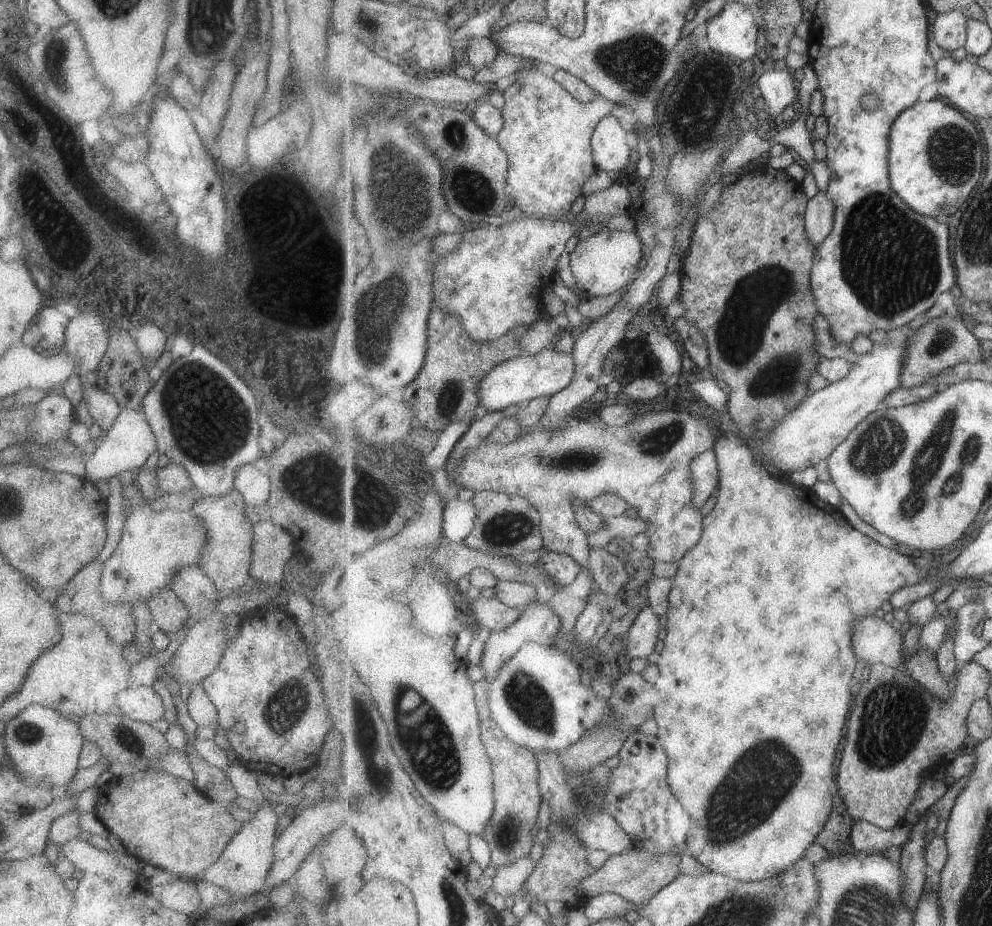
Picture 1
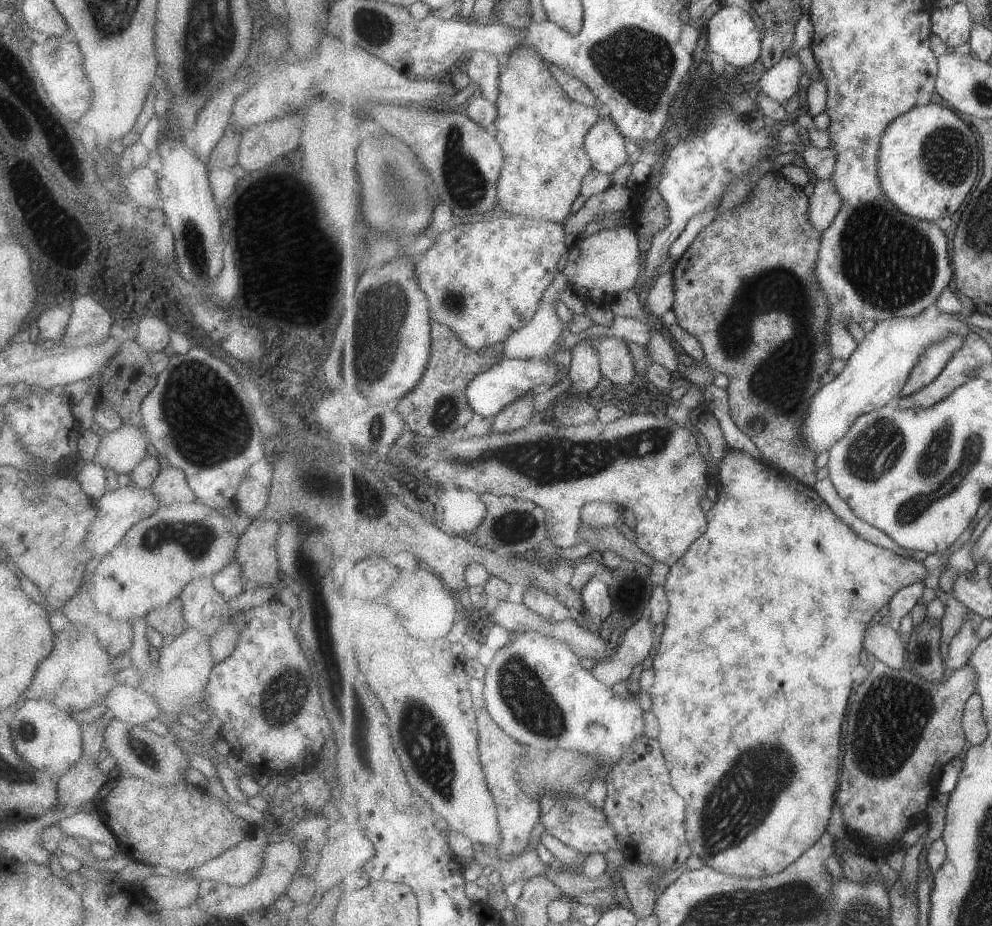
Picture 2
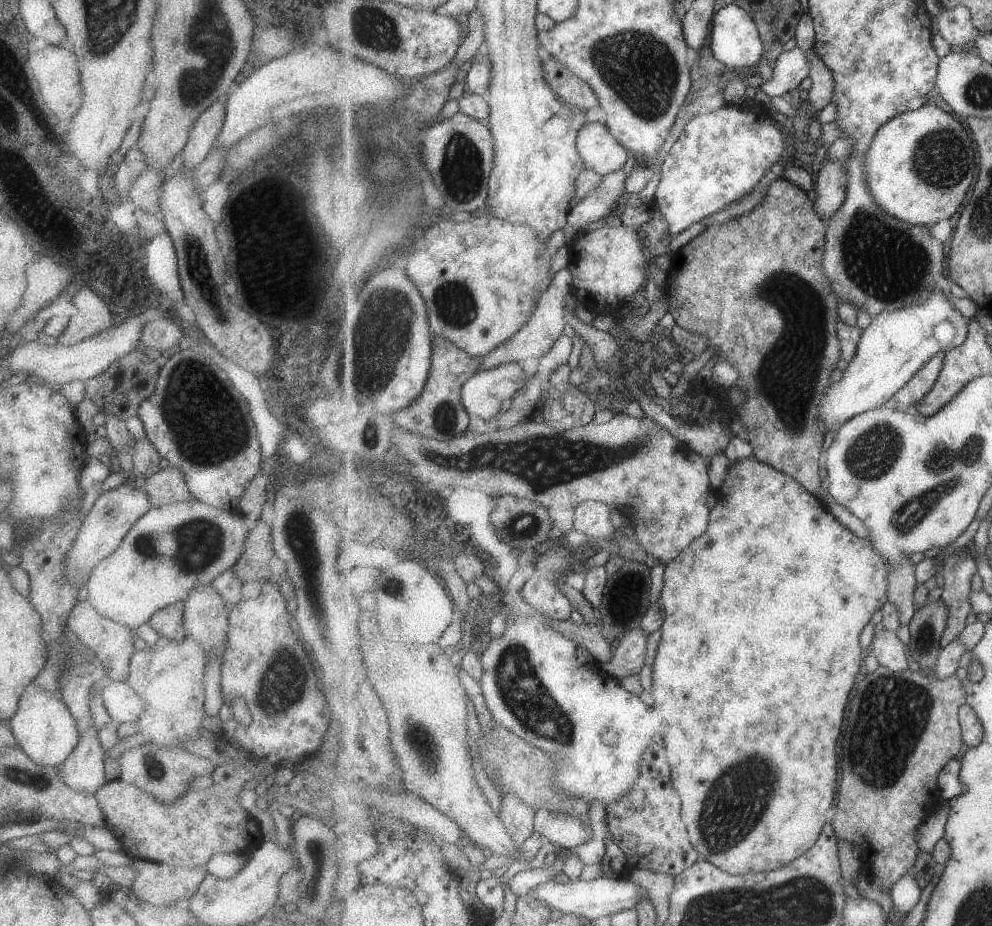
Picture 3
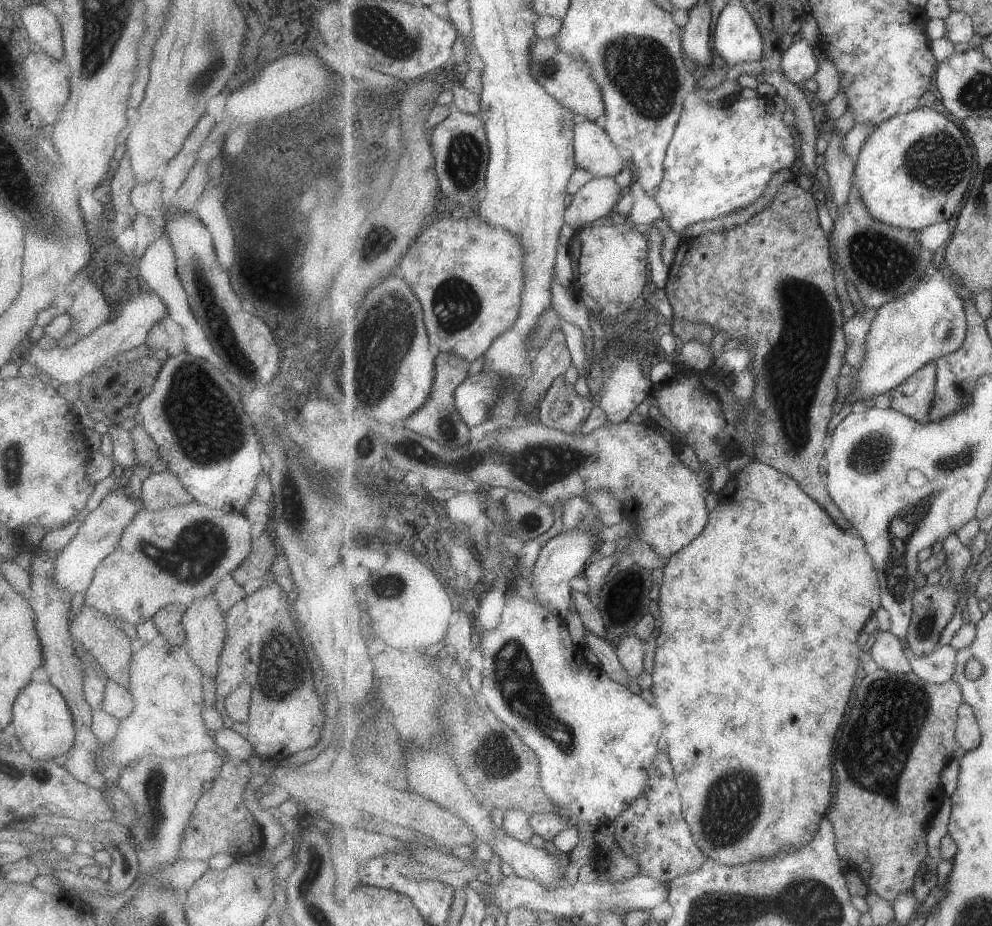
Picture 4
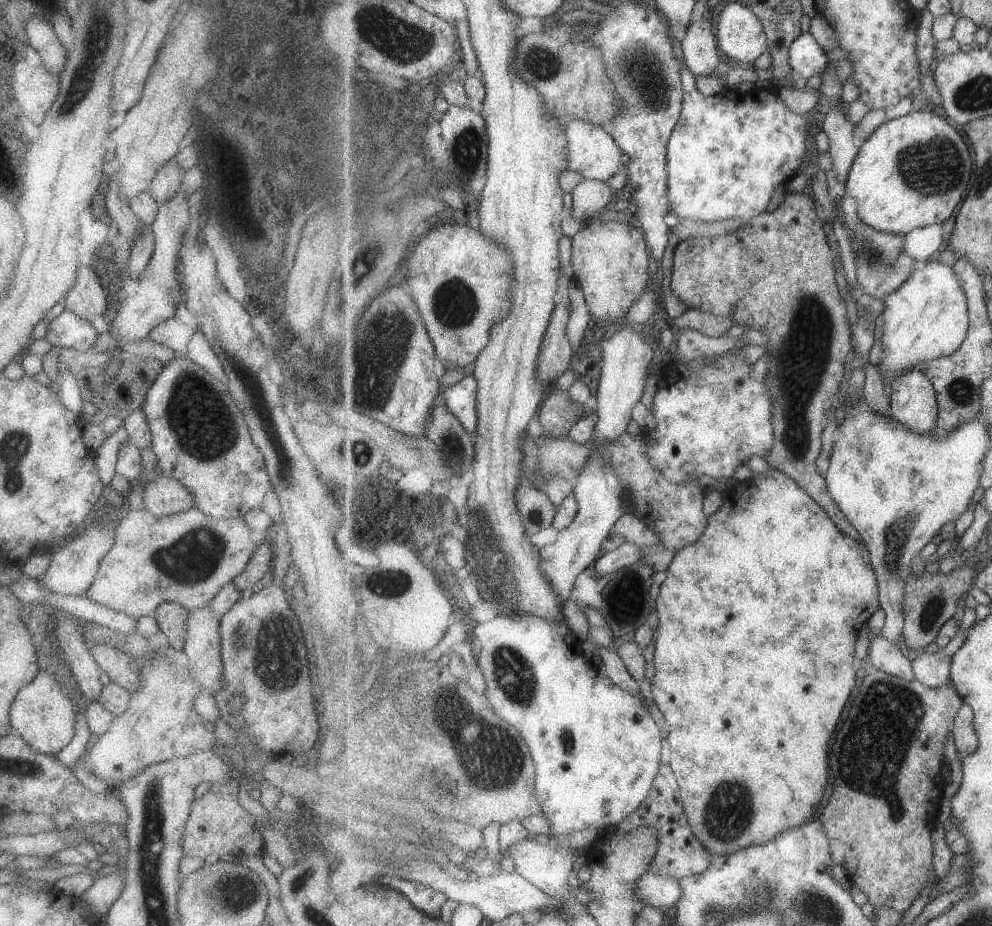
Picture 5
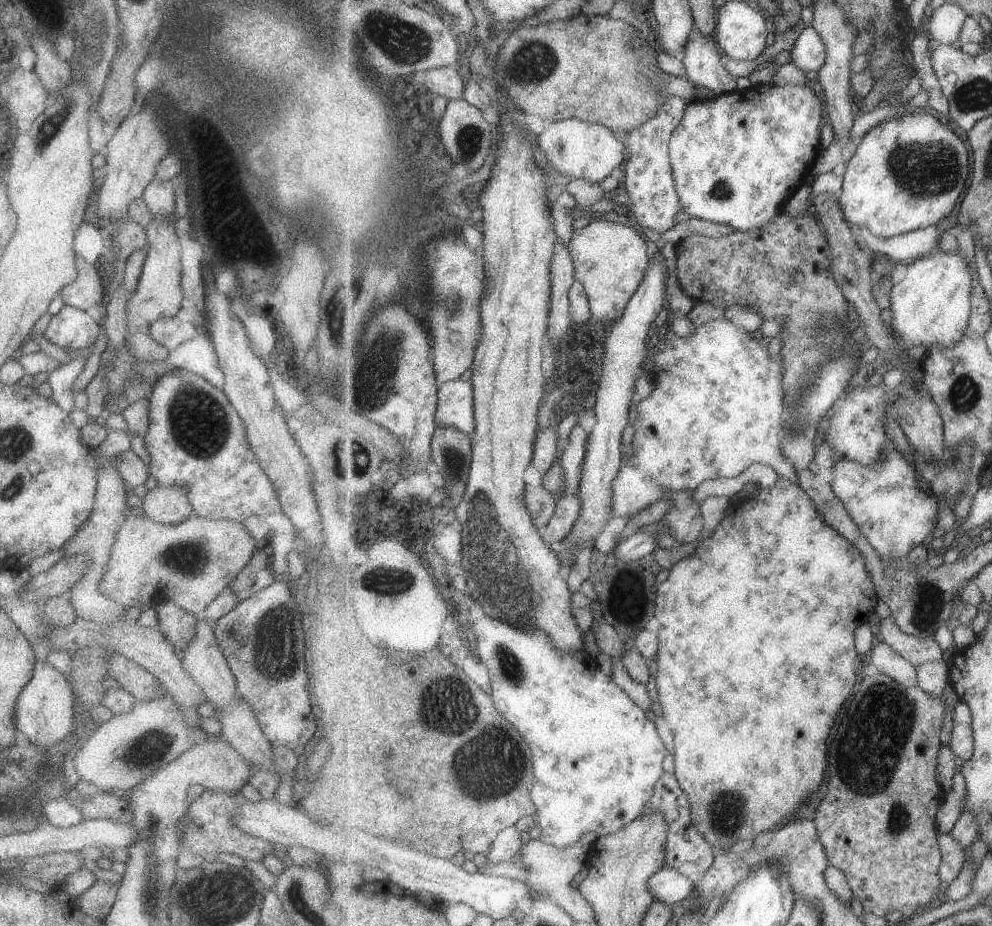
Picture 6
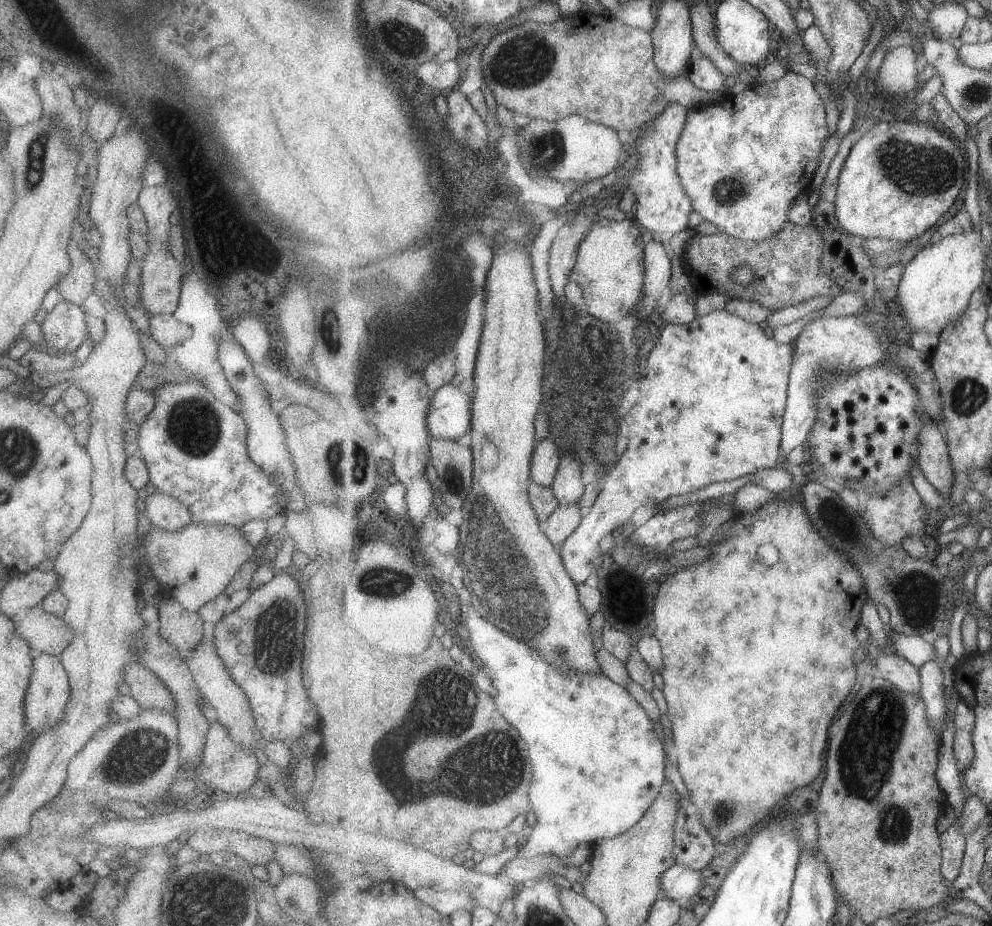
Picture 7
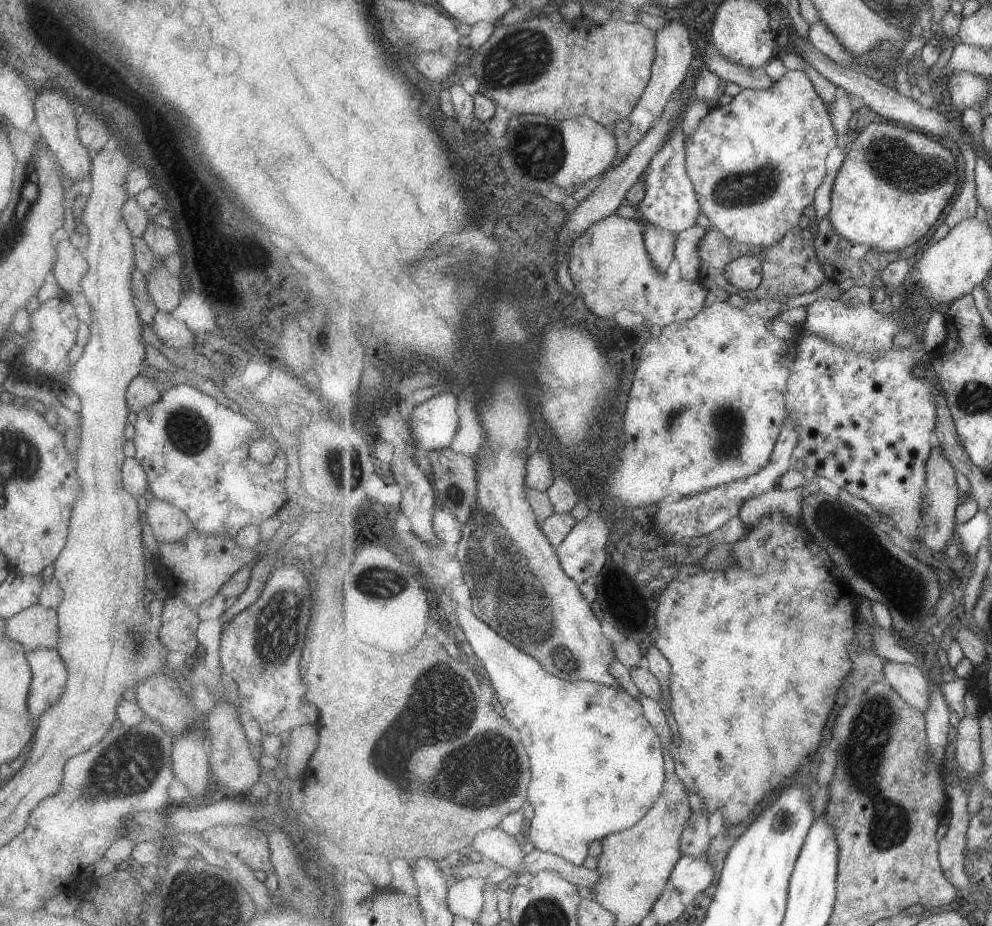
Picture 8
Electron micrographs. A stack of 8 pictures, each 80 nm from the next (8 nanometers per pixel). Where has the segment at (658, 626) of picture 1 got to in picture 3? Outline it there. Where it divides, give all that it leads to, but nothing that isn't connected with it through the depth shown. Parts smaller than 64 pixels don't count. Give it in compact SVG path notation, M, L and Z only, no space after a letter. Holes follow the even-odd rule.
M639 627L621 638L614 647L613 658L602 664L605 675L617 679L639 674L647 658L647 633Z

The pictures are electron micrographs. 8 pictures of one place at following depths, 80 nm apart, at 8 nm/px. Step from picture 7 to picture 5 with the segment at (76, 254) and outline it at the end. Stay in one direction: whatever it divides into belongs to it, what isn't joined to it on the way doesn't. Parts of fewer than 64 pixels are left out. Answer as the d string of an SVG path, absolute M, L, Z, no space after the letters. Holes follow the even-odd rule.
M79 264L73 288L64 294L62 303L69 312L89 322L95 315L105 312L105 294L99 284L99 279L90 268Z

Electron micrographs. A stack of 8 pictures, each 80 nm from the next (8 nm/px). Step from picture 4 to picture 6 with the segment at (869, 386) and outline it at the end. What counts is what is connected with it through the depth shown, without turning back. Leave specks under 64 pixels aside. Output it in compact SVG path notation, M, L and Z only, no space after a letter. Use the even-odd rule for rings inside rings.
M958 247L954 254L935 250L928 257L909 263L907 274L890 292L890 307L894 316L890 324L893 337L903 346L921 346L927 349L939 345L942 349L954 347L963 337L972 313L974 269Z

